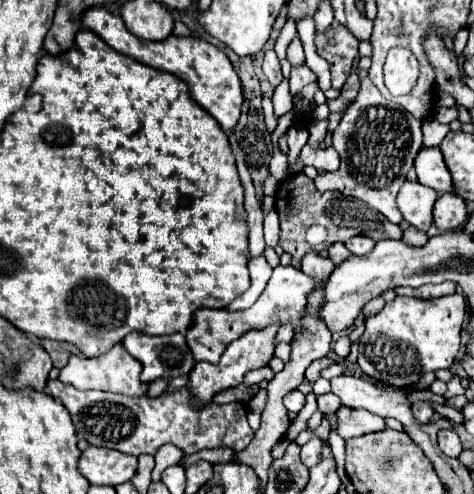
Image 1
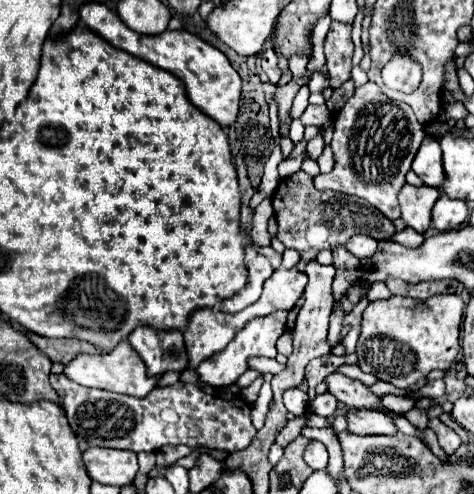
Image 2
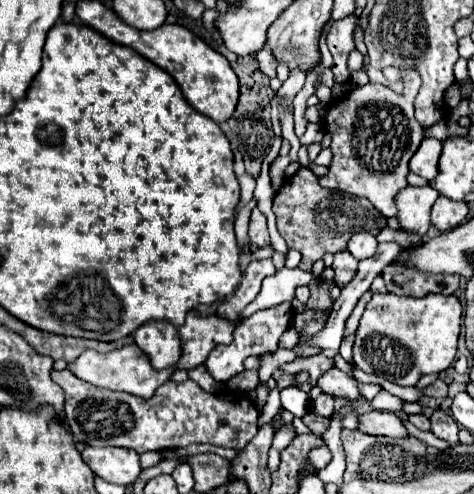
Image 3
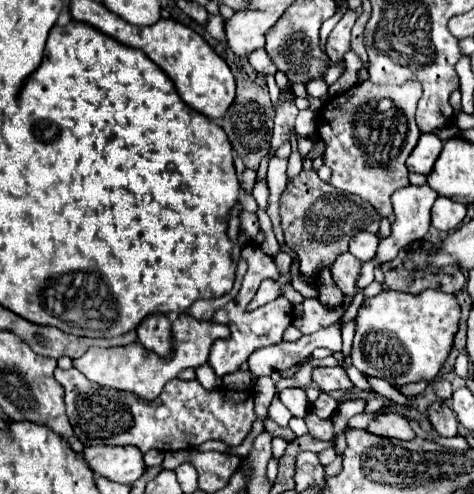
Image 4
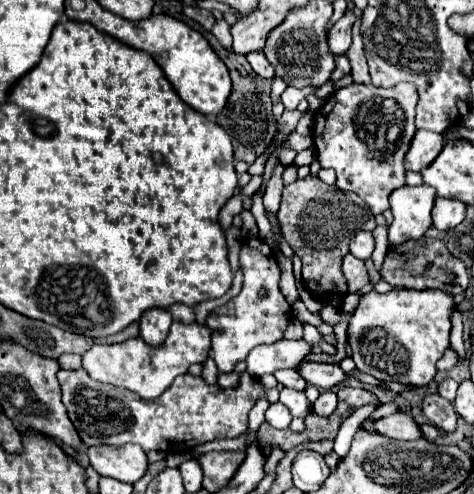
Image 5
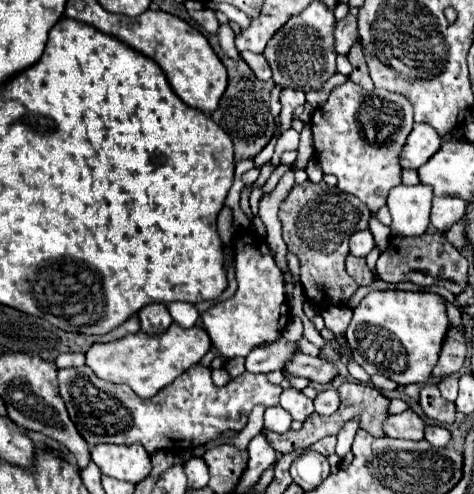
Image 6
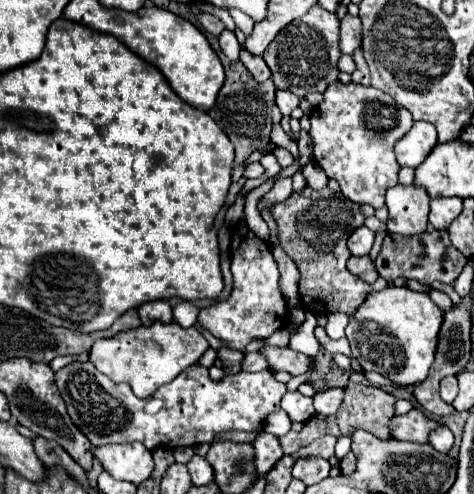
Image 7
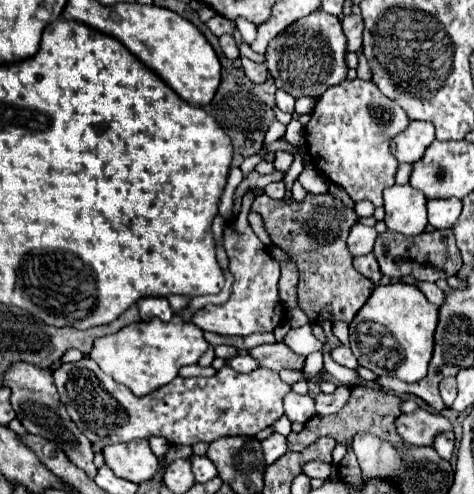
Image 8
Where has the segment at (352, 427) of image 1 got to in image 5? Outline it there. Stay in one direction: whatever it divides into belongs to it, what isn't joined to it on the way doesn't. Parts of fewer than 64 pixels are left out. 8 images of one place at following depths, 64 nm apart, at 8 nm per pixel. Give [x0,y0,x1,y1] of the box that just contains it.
[374,412,422,440]

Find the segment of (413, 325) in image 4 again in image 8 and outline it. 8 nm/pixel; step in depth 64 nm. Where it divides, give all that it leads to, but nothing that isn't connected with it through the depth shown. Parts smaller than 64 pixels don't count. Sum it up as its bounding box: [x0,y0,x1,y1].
[350,282,438,382]

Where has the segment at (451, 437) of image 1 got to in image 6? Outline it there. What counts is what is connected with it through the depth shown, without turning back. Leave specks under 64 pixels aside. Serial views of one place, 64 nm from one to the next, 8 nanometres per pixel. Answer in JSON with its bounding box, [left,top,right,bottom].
[420,386,456,424]

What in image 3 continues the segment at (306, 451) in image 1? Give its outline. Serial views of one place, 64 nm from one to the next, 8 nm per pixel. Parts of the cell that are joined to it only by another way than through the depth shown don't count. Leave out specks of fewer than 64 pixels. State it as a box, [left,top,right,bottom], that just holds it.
[308,446,330,470]

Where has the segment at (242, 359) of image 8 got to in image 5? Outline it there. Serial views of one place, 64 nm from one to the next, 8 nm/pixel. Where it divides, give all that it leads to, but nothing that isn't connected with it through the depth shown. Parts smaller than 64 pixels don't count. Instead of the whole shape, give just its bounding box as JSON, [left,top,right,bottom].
[248,340,312,378]

